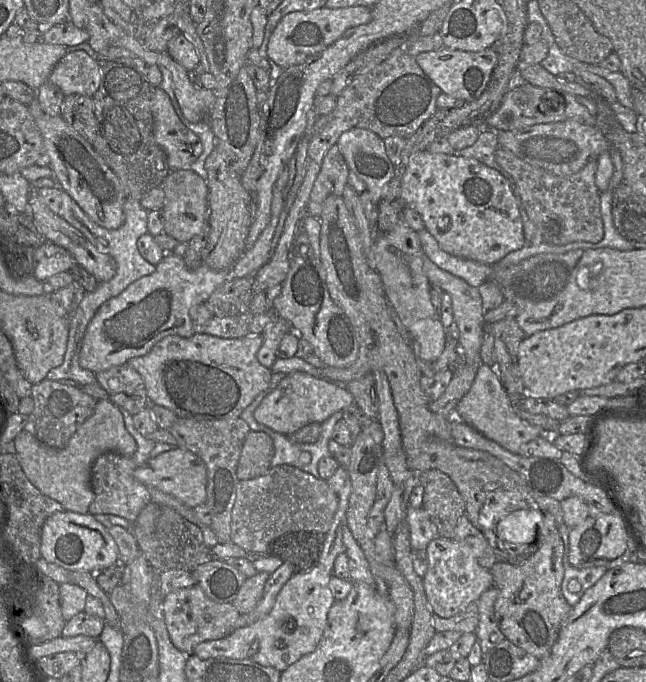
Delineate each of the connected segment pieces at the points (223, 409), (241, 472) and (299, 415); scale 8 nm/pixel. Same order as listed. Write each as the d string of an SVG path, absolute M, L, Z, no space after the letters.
M205 332L191 337L170 335L145 355L127 363L144 379L150 404L172 410L177 417L192 420L217 420L239 417L262 391L269 387L272 370L257 359L262 335L222 338Z
M250 431L244 441L237 466L239 481L262 476L271 468L272 438L264 431Z
M306 372L287 374L278 386L268 394L254 411L255 419L284 435L290 435L302 427L322 423L337 411L342 411L354 402L350 391L329 378L318 378Z

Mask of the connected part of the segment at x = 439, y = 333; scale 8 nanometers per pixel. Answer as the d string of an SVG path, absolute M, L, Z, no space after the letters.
M438 316L420 319L408 330L411 338L419 344L420 357L423 360L434 360L442 353L446 344L447 329Z

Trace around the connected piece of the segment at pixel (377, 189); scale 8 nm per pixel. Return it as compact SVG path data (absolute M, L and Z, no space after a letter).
M353 128L343 132L336 145L349 170L365 183L373 203L379 203L394 175L383 139L369 130Z

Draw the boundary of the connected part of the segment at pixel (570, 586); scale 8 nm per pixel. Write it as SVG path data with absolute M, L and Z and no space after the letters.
M565 523L559 524L558 530L564 543L564 578L561 590L566 601L573 607L581 599L584 592L592 587L606 572L604 566L593 566L588 568L576 568L568 561L569 532Z

